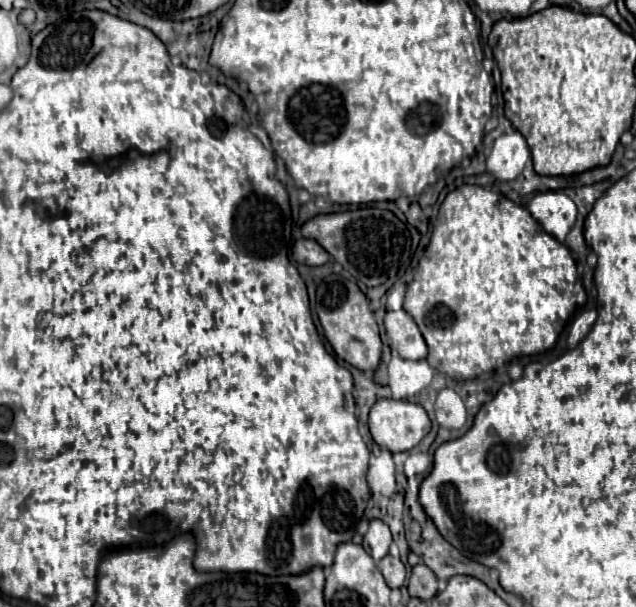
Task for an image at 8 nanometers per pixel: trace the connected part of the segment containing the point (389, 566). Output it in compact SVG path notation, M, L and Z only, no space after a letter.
M389 553L381 561L377 561L377 567L383 573L383 577L385 577L385 581L387 581L387 585L391 589L399 589L403 585L403 581L405 581L405 565L401 563L401 559L397 555Z

